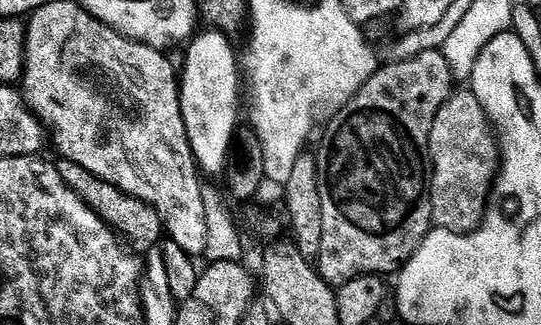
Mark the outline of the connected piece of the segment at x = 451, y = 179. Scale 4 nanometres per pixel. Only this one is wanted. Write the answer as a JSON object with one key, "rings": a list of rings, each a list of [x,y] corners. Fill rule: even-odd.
{"rings":[[[453,89],[452,95],[438,108],[438,114],[434,116],[434,122],[430,128],[431,139],[436,141],[437,147],[442,148],[442,156],[439,156],[430,168],[432,174],[432,190],[440,198],[448,202],[436,202],[432,206],[432,218],[437,227],[445,230],[459,230],[467,232],[476,229],[480,225],[485,213],[484,193],[488,185],[493,185],[498,174],[498,138],[494,133],[494,127],[489,122],[482,104],[472,94],[471,89]]]}

